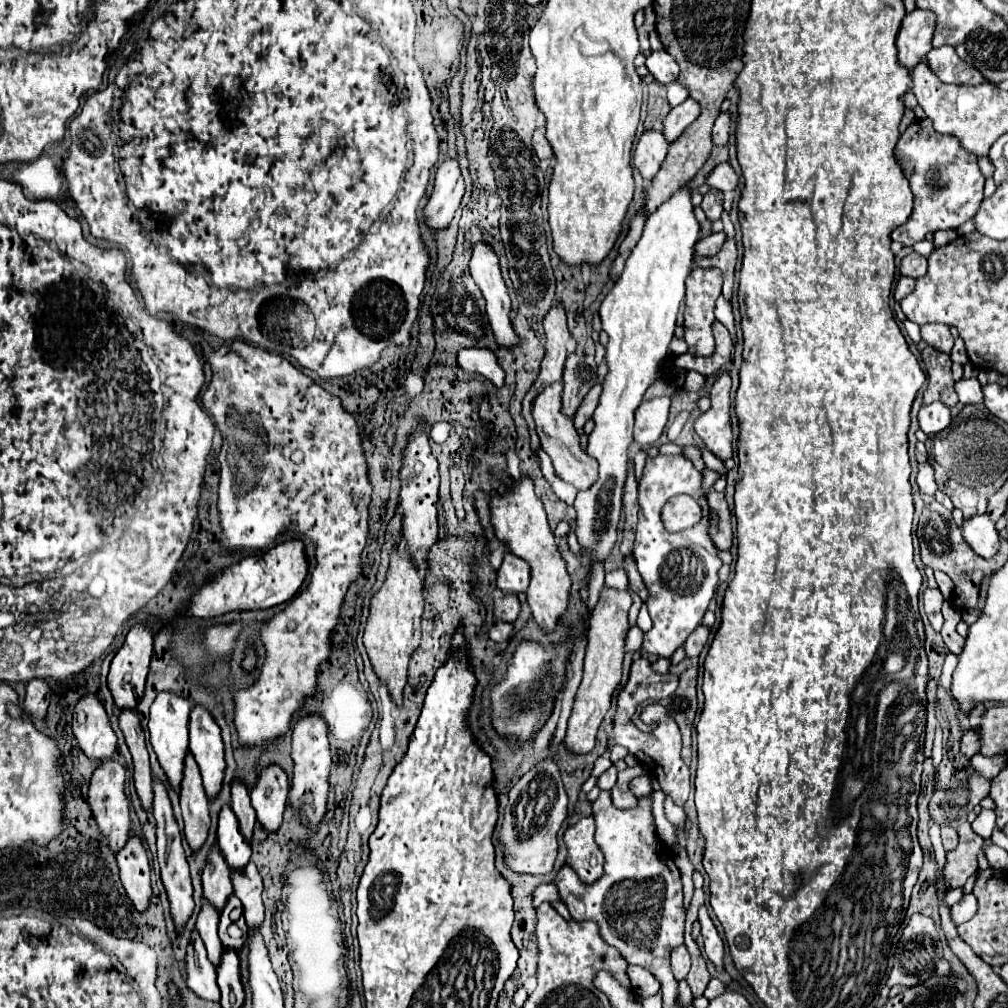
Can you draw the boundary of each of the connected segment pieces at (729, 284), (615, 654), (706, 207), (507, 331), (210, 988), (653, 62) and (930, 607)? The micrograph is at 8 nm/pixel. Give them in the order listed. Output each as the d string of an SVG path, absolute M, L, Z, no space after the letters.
M731 237L725 239L721 251L713 257L703 259L703 263L697 263L697 267L719 267L723 271L723 287L722 294L727 299L731 299L731 291L733 291L733 271L735 271L735 261L737 261L737 249L735 249L735 241Z
M605 587L601 591L601 599L591 615L589 621L589 633L587 633L587 653L585 653L585 669L583 669L583 681L577 689L573 711L567 723L567 737L565 737L565 747L573 755L585 755L595 747L595 737L597 729L609 711L611 705L611 695L619 685L621 679L621 661L625 655L623 643L629 631L629 621L627 613L631 607L633 599L627 591L615 591Z
M709 189L705 195L703 195L703 201L701 201L701 209L705 211L705 217L709 221L715 221L721 217L721 211L723 211L723 193L719 189Z
M487 241L475 243L471 251L469 271L475 283L479 285L483 297L487 299L487 315L491 329L497 337L497 343L507 349L515 349L519 345L519 337L513 331L513 323L509 317L511 299L501 277L499 257Z
M191 933L191 943L187 945L185 953L185 967L187 967L187 987L203 999L219 1001L219 987L215 983L215 967L207 957L205 945L197 933Z
M665 49L659 51L651 51L651 55L647 57L647 69L649 73L659 81L659 83L673 83L679 75L679 65L675 63L675 59L671 59L671 55L667 55Z
M925 589L923 593L923 607L925 613L933 613L933 611L941 611L943 605L943 595L939 589Z

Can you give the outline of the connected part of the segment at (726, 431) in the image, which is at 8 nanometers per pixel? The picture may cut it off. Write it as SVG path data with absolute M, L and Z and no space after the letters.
M731 361L721 367L717 381L711 385L711 409L701 413L693 421L693 429L703 439L705 447L719 461L731 459L731 453L733 453L733 449L731 449L733 433L731 433L731 419L729 419L731 367L733 367Z

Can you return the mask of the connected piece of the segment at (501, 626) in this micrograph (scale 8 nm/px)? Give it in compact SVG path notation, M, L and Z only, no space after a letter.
M503 621L495 623L495 625L489 629L489 633L491 633L491 639L493 639L495 643L507 641L507 639L509 639L509 635L511 635L511 631L513 631L513 625L511 625L511 623L503 623Z

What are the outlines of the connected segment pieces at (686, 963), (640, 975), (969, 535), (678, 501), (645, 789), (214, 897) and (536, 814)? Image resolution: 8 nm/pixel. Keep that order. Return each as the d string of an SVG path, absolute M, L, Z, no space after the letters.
M685 945L677 947L673 953L671 953L671 969L673 969L673 975L677 981L683 981L689 973L689 967L691 967L691 959L689 959L689 951Z
M629 965L627 967L627 977L631 981L633 991L639 993L641 997L651 997L651 995L659 993L659 981L651 973L647 973L643 967Z
M987 513L971 515L969 519L963 521L961 529L963 539L983 559L993 557L999 551L999 533L995 529L995 521Z
M675 495L665 503L661 517L669 533L679 533L701 523L703 509L691 495Z
M639 775L639 777L633 777L629 781L629 789L635 797L643 797L647 793L651 793L651 781L649 781L649 775Z
M217 843L209 851L201 879L203 879L203 895L211 899L211 903L215 903L215 907L219 907L221 911L223 903L227 903L227 895L233 895L233 887L229 879L229 865L221 855Z
M549 757L525 773L509 791L505 819L499 829L505 863L515 873L545 875L551 873L557 859L557 831L567 817L567 793L563 789L557 763Z

